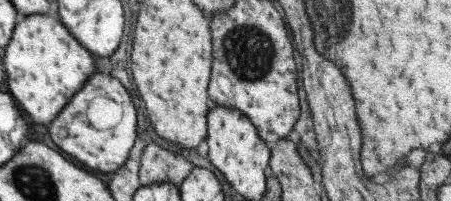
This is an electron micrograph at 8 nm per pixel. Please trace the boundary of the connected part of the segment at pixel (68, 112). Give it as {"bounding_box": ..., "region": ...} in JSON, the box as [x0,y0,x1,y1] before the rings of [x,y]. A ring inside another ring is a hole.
{"bounding_box":[48,73,136,173],"region":[[[98,73],[98,75],[92,75],[84,83],[84,87],[68,101],[68,105],[58,113],[58,119],[54,119],[48,125],[48,131],[50,131],[48,137],[52,139],[52,143],[56,147],[60,147],[60,151],[68,153],[72,159],[80,161],[82,165],[86,165],[90,169],[96,169],[96,171],[102,171],[102,173],[112,173],[126,161],[128,151],[130,151],[130,147],[134,143],[134,137],[136,137],[134,105],[130,101],[126,89],[116,79],[112,79],[110,75],[100,75]],[[96,97],[104,97],[104,101],[112,101],[118,107],[116,115],[120,115],[120,119],[118,119],[118,123],[114,123],[108,129],[94,129],[88,123],[86,107]]]}

